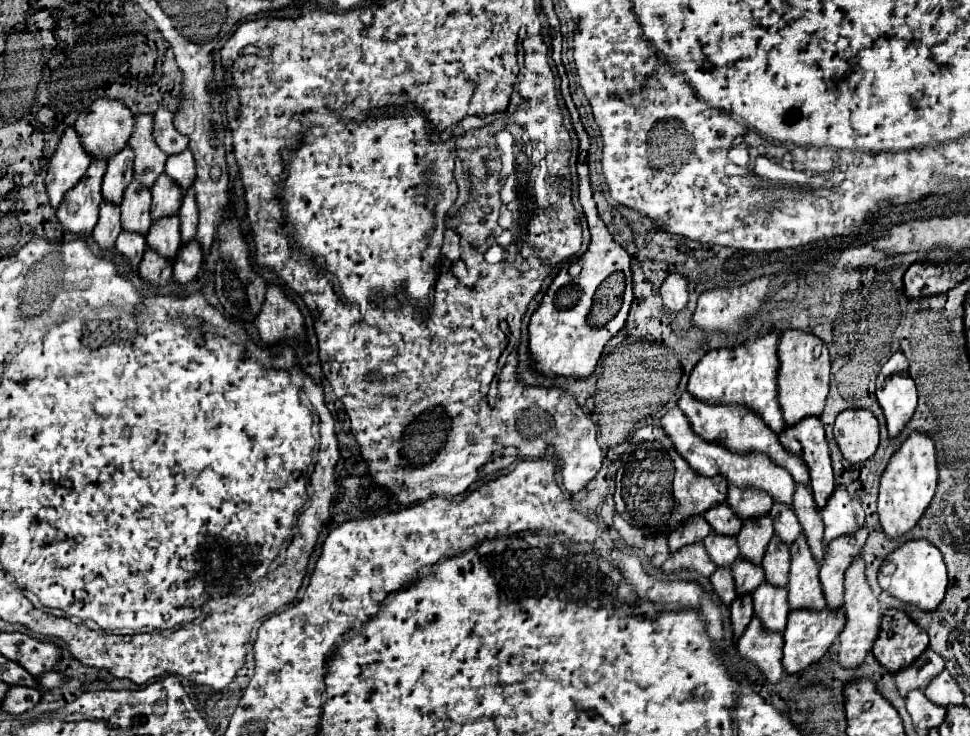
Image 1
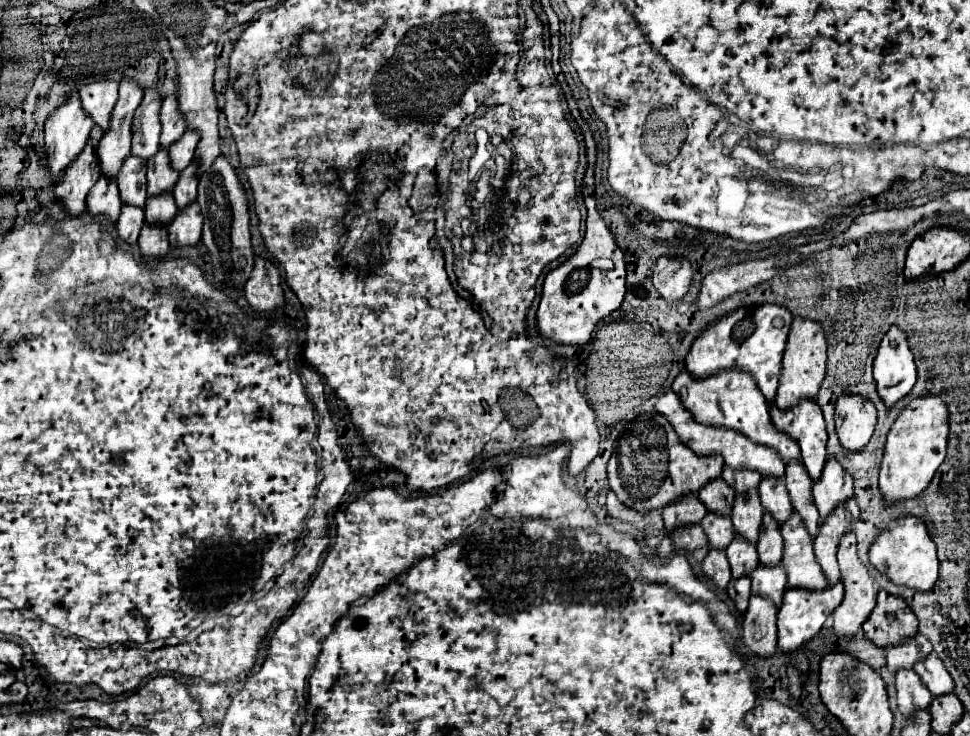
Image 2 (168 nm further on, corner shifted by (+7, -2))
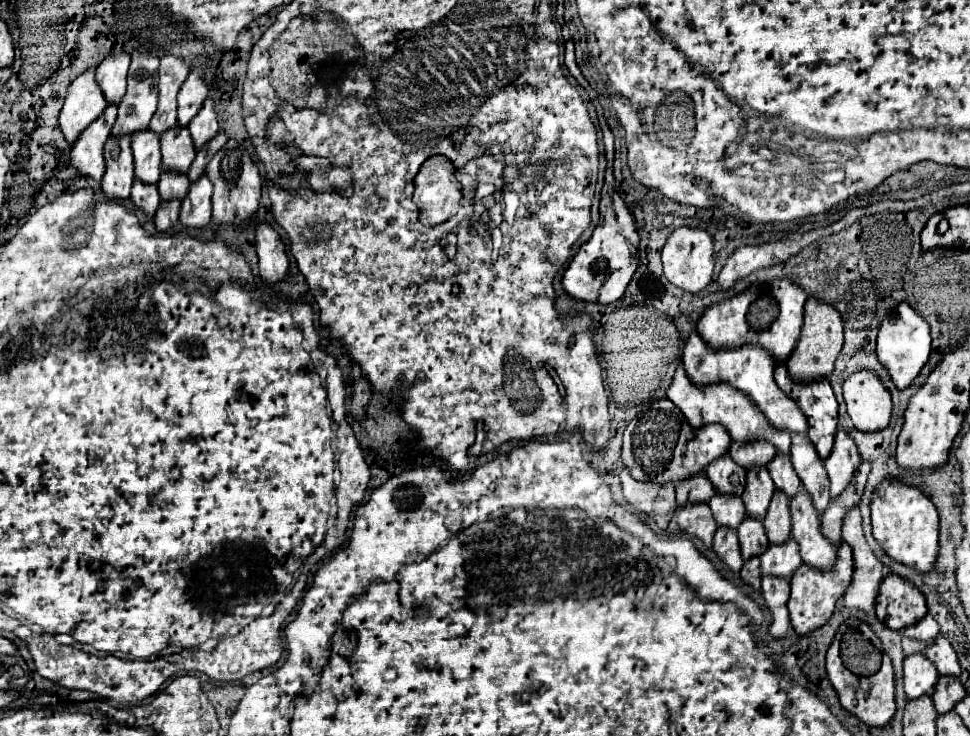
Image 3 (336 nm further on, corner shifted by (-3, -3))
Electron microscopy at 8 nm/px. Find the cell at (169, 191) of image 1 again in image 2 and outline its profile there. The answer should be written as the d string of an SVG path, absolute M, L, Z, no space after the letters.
M159 150L153 158L147 162L147 194L159 196L165 192L171 192L179 174L169 166L167 150Z

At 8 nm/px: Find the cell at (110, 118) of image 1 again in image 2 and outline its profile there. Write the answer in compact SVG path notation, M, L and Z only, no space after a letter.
M95 82L79 90L83 110L93 118L93 122L107 130L111 124L111 112L117 102L117 82Z

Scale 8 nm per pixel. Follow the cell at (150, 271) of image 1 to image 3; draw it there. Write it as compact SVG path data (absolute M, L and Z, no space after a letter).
M181 199L161 201L161 205L159 205L157 213L155 213L155 227L159 231L175 227L177 221L179 221L179 207L181 207Z

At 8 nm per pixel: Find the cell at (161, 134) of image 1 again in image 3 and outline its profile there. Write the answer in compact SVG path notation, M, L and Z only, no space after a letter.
M191 71L179 91L179 125L189 125L207 95L209 87L205 85L203 77L197 71Z

